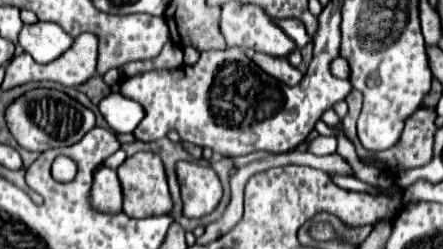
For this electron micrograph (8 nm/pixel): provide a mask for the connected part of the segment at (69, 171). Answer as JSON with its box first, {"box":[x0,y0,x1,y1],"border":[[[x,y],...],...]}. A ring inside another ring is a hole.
{"box":[51,156,77,182],"border":[[[66,156],[57,157],[51,168],[52,177],[58,182],[68,182],[74,179],[77,173],[76,163]]]}

